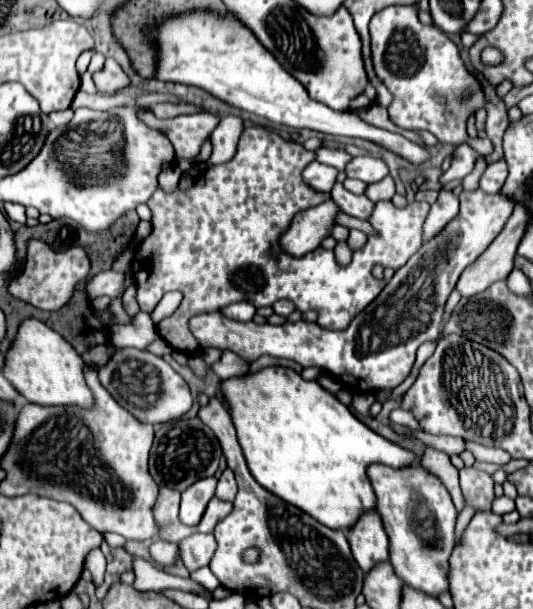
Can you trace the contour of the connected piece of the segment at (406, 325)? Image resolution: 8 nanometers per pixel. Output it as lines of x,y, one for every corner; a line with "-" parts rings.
481,188
473,192
463,190
459,198
459,214
441,230
441,234
437,234
433,240
425,240
421,248
395,270
383,292
349,324
347,330
325,330
317,322
305,320
287,322
283,326
255,322
241,324
221,316
219,310
193,316
193,320
189,320
189,330
201,348
215,346
231,350
251,362
261,354
271,354
277,358
295,360
303,368
319,366
335,378
341,378
341,382
347,380
347,386
353,386
355,392
395,388
407,378
415,362
417,348
423,342
437,342
441,338
443,308
461,272
473,264
495,240
515,206
513,200
505,200
505,196
499,192
487,194
481,192

